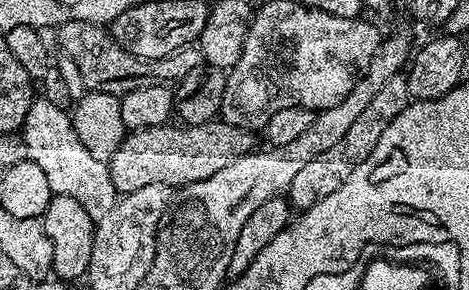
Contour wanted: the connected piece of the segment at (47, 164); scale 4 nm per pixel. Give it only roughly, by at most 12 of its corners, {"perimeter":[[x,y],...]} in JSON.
{"perimeter":[[30,101],[26,155],[96,222],[119,199],[71,113]]}

